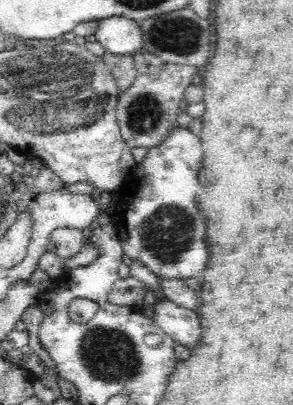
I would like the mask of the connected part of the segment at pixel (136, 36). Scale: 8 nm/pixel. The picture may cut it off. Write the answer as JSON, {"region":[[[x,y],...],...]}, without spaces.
{"region":[[[110,16],[98,21],[95,40],[114,55],[133,55],[143,47],[143,32],[137,21]]]}

